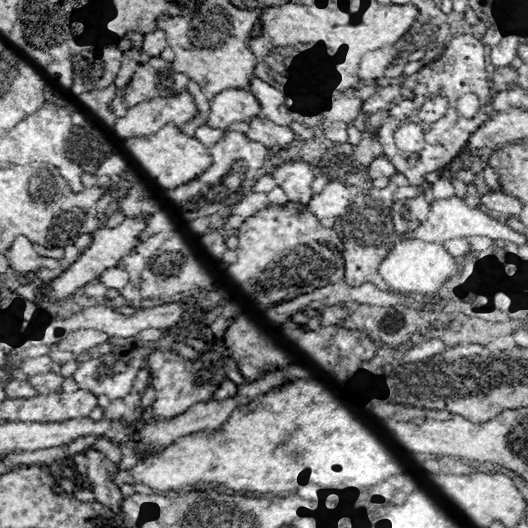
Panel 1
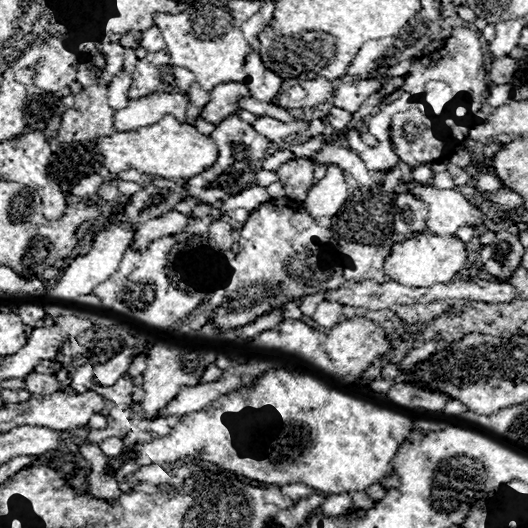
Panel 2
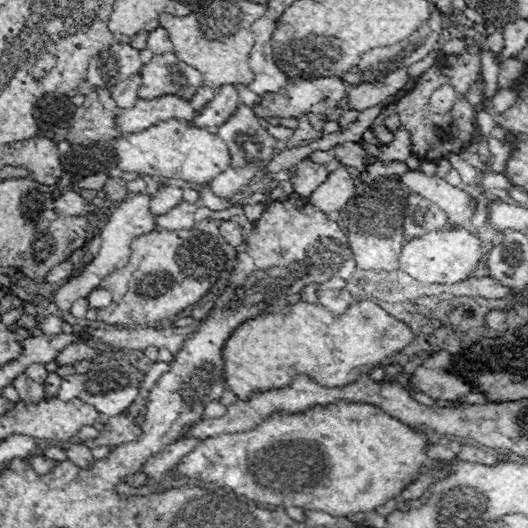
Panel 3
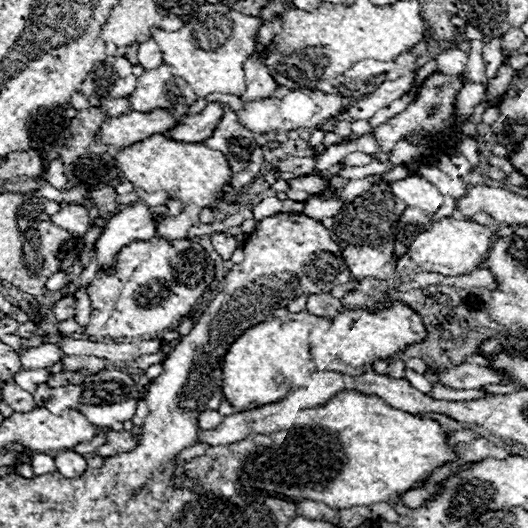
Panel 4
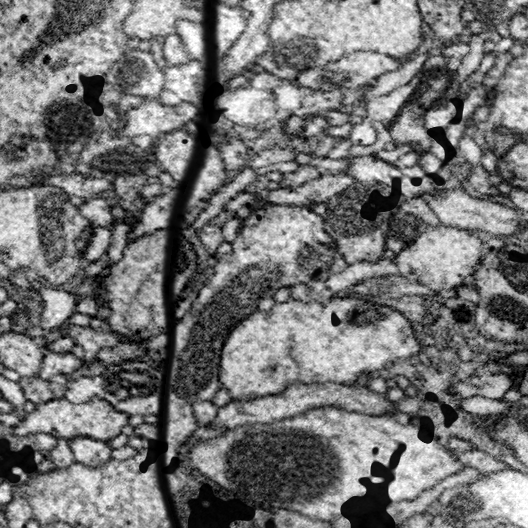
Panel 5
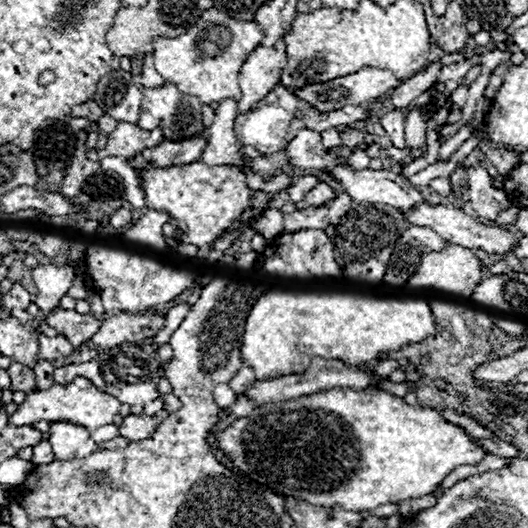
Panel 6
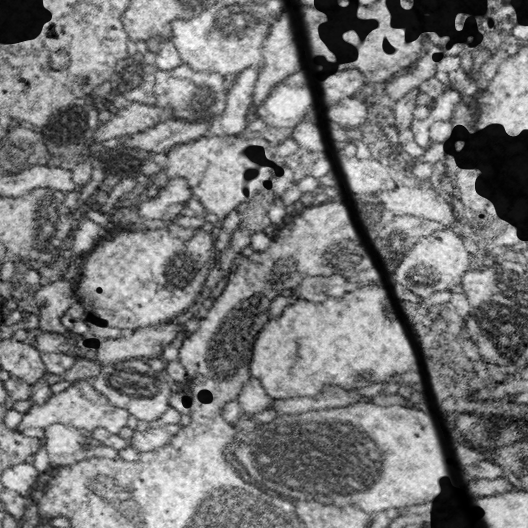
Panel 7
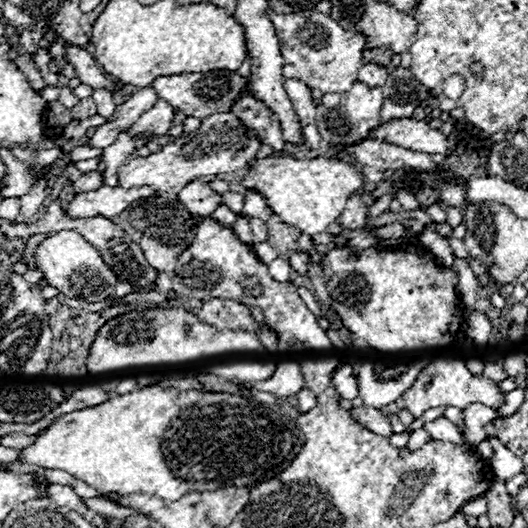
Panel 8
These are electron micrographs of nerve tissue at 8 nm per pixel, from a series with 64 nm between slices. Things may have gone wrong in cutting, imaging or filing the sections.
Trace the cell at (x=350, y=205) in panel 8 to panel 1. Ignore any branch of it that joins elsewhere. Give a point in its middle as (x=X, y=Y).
(x=109, y=245)

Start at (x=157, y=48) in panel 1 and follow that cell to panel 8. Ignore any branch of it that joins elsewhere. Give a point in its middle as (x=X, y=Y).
(x=373, y=76)

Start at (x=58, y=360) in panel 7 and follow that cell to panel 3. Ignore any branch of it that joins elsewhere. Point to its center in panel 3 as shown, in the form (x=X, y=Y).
(x=37, y=373)

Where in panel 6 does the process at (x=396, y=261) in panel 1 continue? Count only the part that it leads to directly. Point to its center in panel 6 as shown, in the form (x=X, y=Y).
(x=445, y=281)

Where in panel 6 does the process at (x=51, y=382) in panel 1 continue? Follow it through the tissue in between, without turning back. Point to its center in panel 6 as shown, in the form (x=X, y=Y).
(x=23, y=379)

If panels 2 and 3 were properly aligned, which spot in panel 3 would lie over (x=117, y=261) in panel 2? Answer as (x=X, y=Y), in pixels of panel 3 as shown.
(x=127, y=254)

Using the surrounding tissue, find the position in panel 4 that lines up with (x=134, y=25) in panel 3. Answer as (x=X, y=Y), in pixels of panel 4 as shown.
(x=127, y=35)

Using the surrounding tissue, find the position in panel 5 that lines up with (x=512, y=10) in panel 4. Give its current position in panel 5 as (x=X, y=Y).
(x=513, y=0)

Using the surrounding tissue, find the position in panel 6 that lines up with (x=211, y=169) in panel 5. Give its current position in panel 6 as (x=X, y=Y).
(x=230, y=194)

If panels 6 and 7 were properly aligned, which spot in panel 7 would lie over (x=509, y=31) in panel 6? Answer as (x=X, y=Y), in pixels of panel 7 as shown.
(x=505, y=24)

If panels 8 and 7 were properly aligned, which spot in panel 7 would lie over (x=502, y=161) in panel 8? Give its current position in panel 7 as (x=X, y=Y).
(x=33, y=152)

